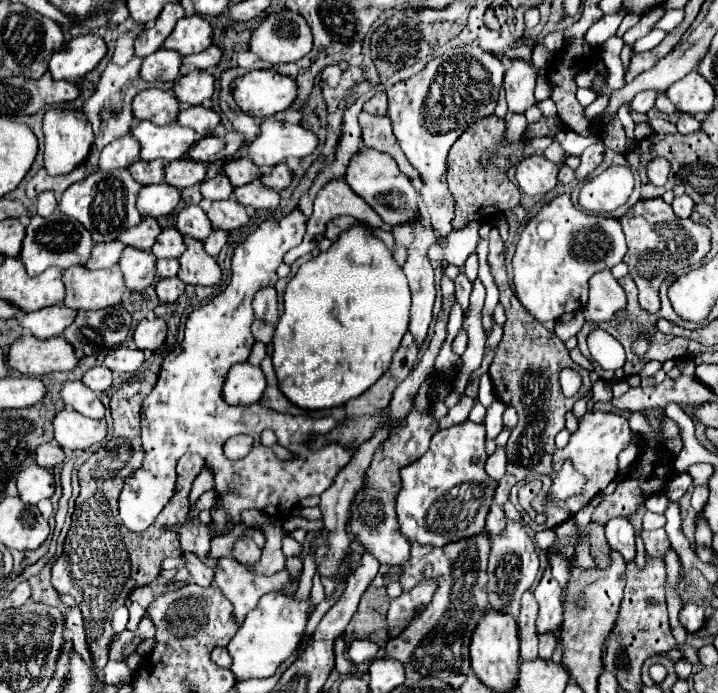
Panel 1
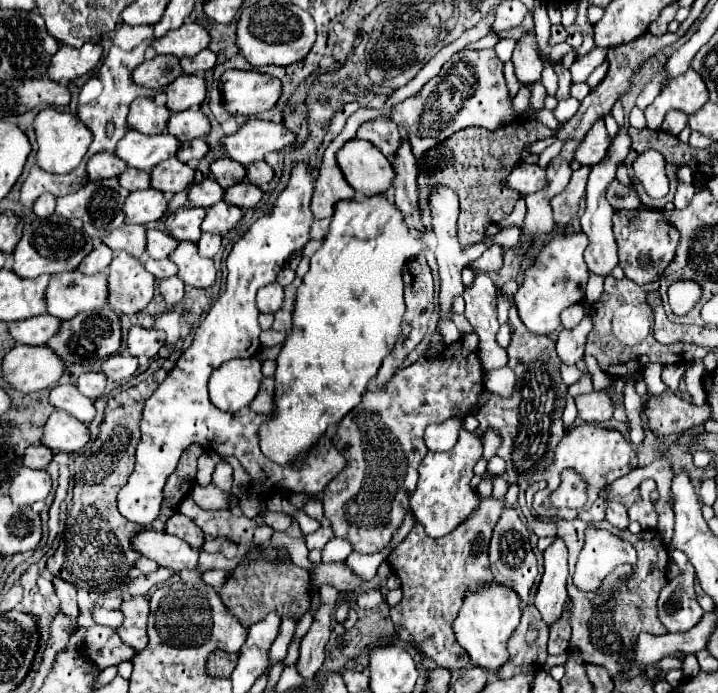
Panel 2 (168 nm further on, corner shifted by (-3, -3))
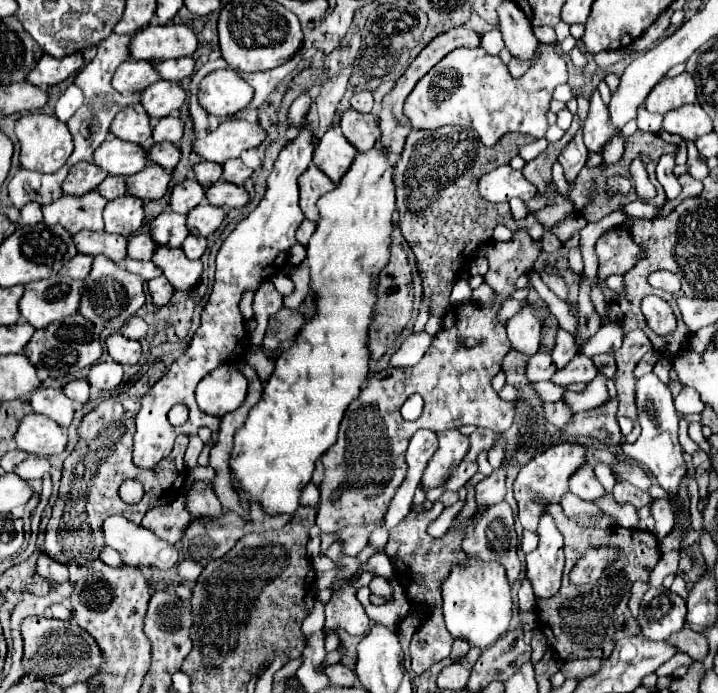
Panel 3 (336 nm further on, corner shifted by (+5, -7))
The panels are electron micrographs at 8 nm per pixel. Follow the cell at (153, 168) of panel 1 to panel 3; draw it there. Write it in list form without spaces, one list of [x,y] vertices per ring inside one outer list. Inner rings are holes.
[[[106,177],[100,185],[98,185],[100,195],[104,195],[104,199],[116,199],[126,195],[126,185],[124,185],[124,177]]]

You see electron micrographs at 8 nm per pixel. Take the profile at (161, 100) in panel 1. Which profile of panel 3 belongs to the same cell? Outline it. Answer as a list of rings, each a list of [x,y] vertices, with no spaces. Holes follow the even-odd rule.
[[[126,107],[122,109],[114,121],[112,121],[112,127],[110,127],[110,133],[116,135],[118,139],[124,139],[124,141],[132,141],[140,147],[146,147],[146,145],[152,145],[152,127],[150,127],[150,117],[144,113],[144,111],[134,111],[132,107]]]

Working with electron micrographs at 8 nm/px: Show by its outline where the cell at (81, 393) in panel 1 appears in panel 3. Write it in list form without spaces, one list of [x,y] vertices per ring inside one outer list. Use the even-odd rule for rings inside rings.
[[[38,389],[30,397],[30,405],[34,413],[46,415],[56,421],[60,427],[68,427],[72,423],[74,407],[72,401],[60,389]]]

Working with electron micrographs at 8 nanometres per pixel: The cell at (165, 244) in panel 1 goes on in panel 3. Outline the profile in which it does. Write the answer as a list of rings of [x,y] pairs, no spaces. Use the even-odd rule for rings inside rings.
[[[136,233],[136,235],[128,237],[126,257],[138,259],[138,261],[150,261],[154,249],[156,249],[156,243],[152,241],[152,237],[148,233]]]

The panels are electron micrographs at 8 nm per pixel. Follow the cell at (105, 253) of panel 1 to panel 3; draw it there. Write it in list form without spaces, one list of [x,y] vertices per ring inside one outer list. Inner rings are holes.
[[[78,253],[63,266],[59,274],[72,279],[84,279],[90,273],[90,267],[92,267],[92,257]]]

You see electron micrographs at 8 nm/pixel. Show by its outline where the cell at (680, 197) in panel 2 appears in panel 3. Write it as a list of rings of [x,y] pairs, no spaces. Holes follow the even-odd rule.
[[[666,153],[666,155],[660,157],[658,167],[656,167],[656,179],[664,187],[668,199],[674,199],[674,197],[680,195],[680,183],[678,183],[678,179],[672,173],[672,169],[676,165],[674,159],[676,159],[676,153]]]

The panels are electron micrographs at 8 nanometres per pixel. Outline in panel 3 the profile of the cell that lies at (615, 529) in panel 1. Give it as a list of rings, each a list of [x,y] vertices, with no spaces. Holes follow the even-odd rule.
[[[584,463],[584,467],[580,467],[580,471],[572,473],[570,491],[574,495],[578,495],[580,499],[584,499],[584,501],[592,501],[592,499],[604,497],[604,487],[596,479],[594,469],[592,469],[590,463]]]

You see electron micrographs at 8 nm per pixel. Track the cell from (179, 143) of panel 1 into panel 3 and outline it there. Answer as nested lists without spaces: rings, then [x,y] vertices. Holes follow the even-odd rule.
[[[120,139],[104,141],[94,153],[94,163],[108,175],[122,175],[122,177],[134,175],[142,167],[150,165],[146,149],[142,149],[136,143]]]

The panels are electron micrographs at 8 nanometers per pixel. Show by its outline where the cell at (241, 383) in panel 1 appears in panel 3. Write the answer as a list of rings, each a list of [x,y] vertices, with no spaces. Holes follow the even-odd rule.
[[[222,365],[208,373],[196,387],[198,407],[206,415],[224,417],[236,411],[246,399],[248,381],[236,365]]]

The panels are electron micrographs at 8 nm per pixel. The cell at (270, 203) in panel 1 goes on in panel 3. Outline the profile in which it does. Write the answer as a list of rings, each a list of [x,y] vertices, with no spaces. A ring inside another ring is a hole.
[[[216,181],[216,183],[212,183],[212,187],[206,189],[206,199],[224,211],[230,211],[236,207],[244,207],[250,197],[242,185]]]

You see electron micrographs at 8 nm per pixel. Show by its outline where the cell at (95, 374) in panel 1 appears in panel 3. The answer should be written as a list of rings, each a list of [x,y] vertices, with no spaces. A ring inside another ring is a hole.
[[[76,379],[76,381],[70,381],[64,385],[64,395],[74,399],[74,401],[80,401],[80,403],[86,403],[88,401],[88,391],[90,391],[90,385],[86,379]]]

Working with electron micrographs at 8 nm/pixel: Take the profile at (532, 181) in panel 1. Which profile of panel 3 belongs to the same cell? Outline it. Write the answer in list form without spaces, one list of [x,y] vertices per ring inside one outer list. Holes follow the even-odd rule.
[[[502,165],[478,179],[478,191],[480,197],[492,203],[510,201],[512,197],[518,197],[522,201],[528,201],[536,195],[536,187],[516,169],[510,165]]]

